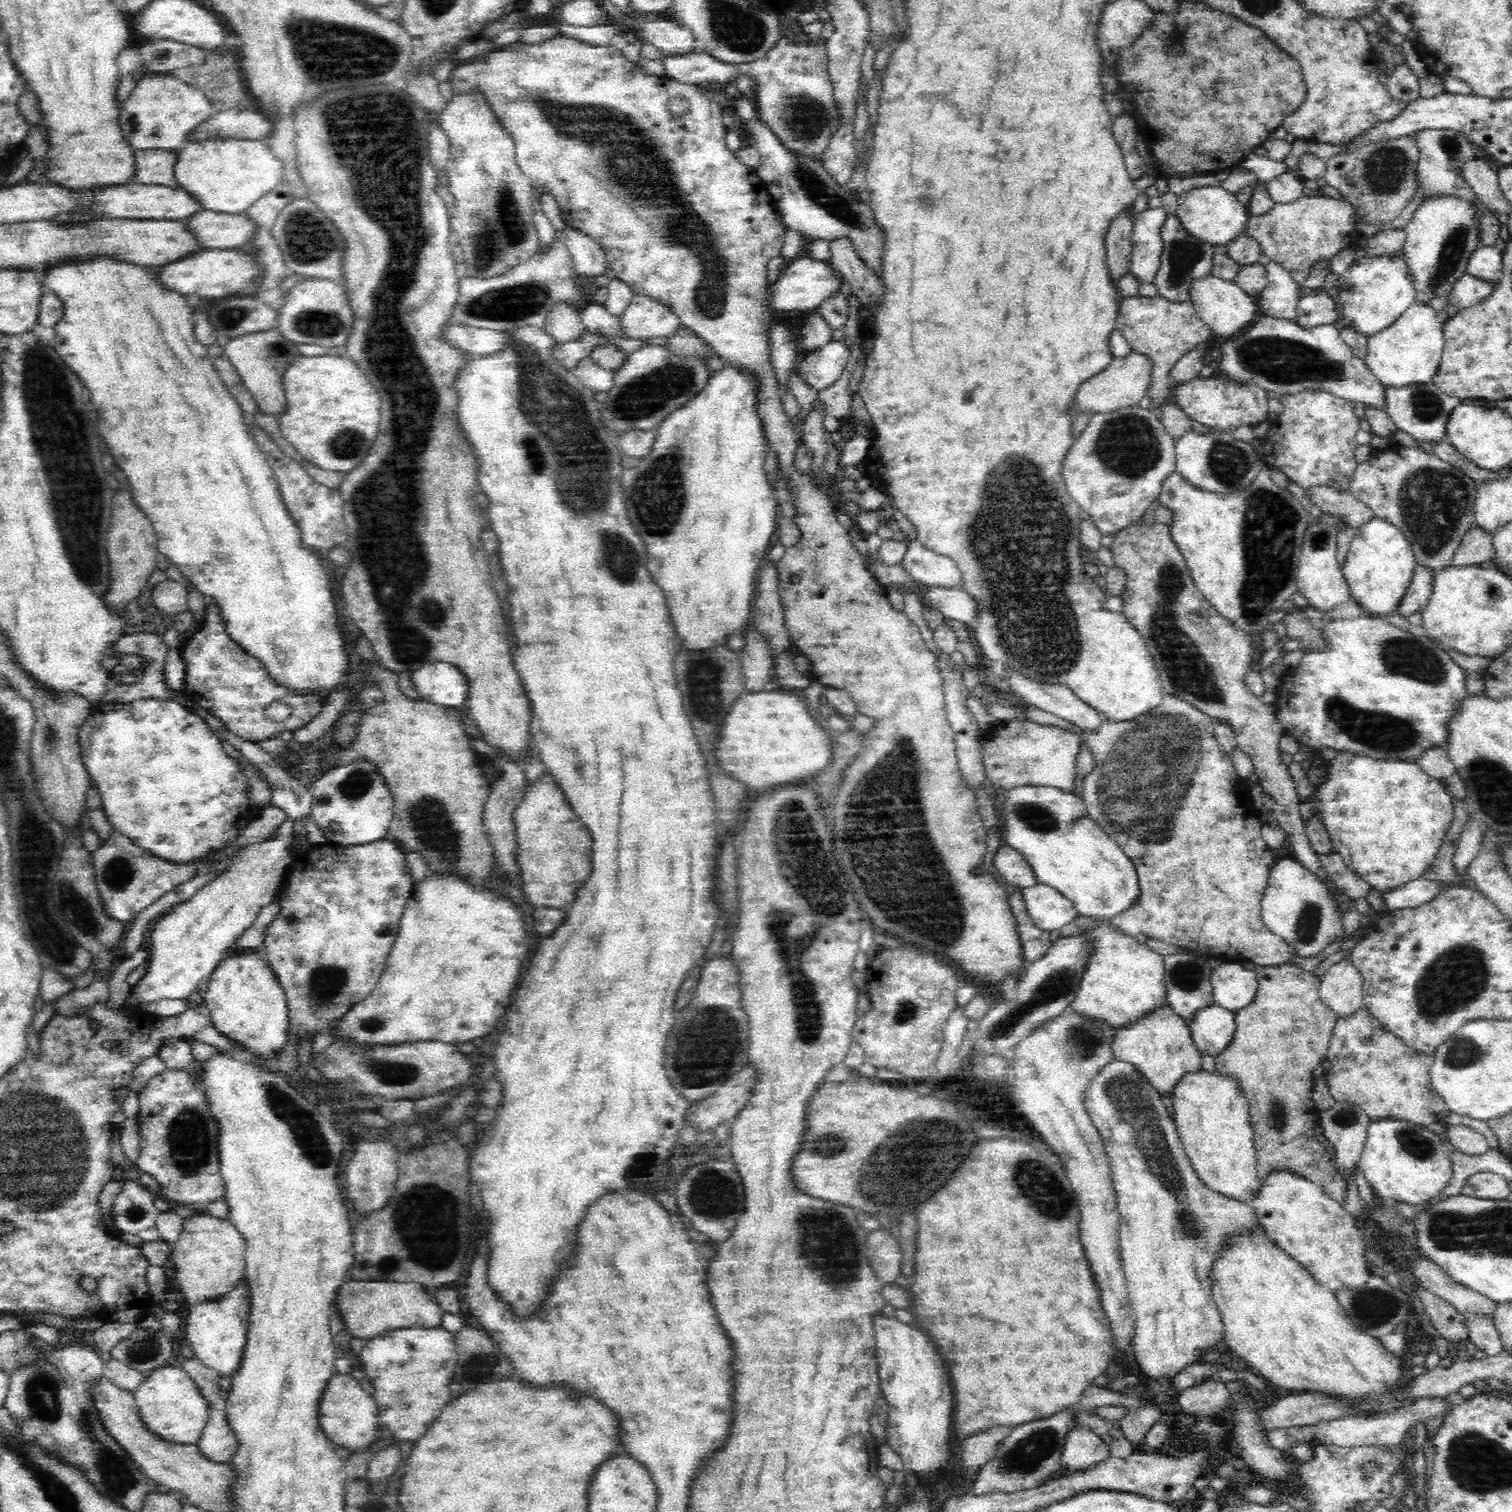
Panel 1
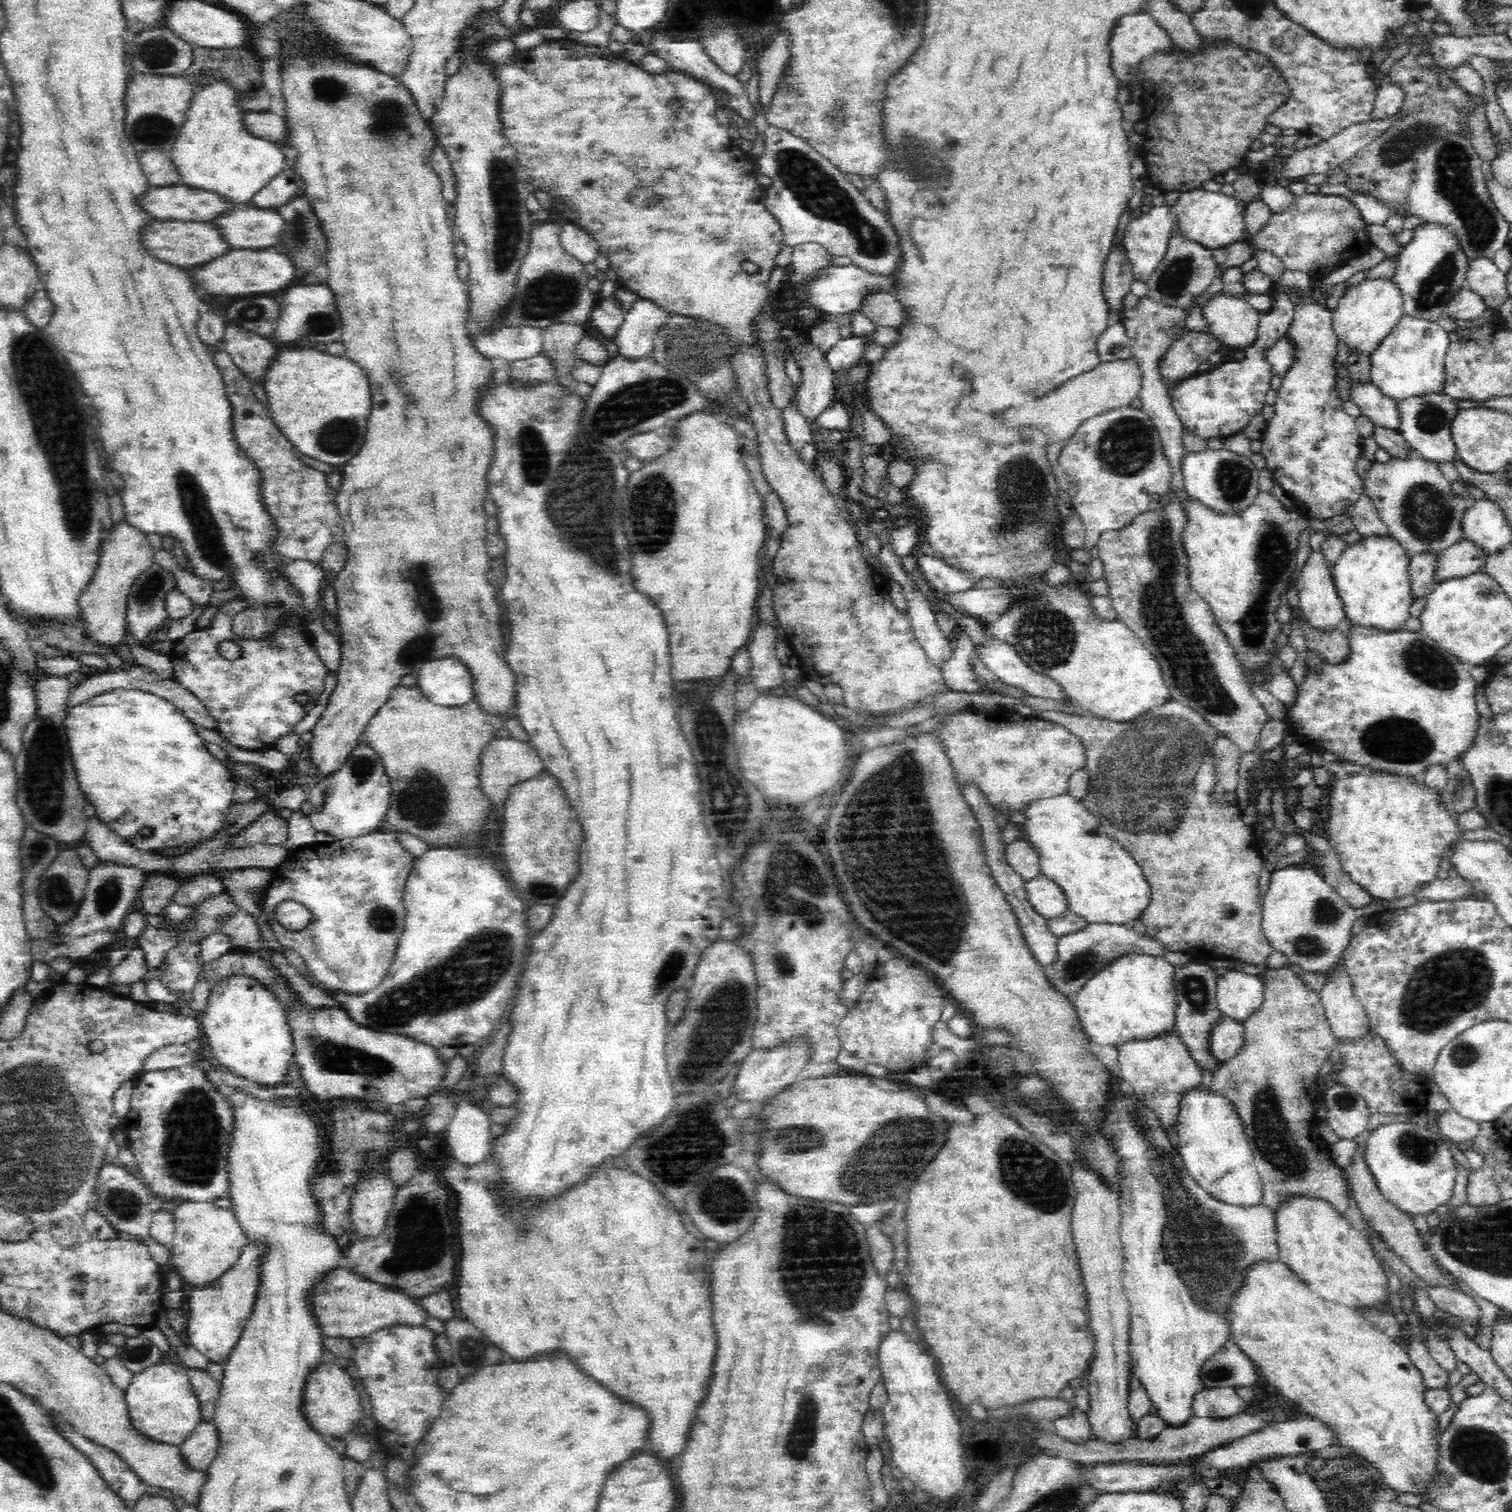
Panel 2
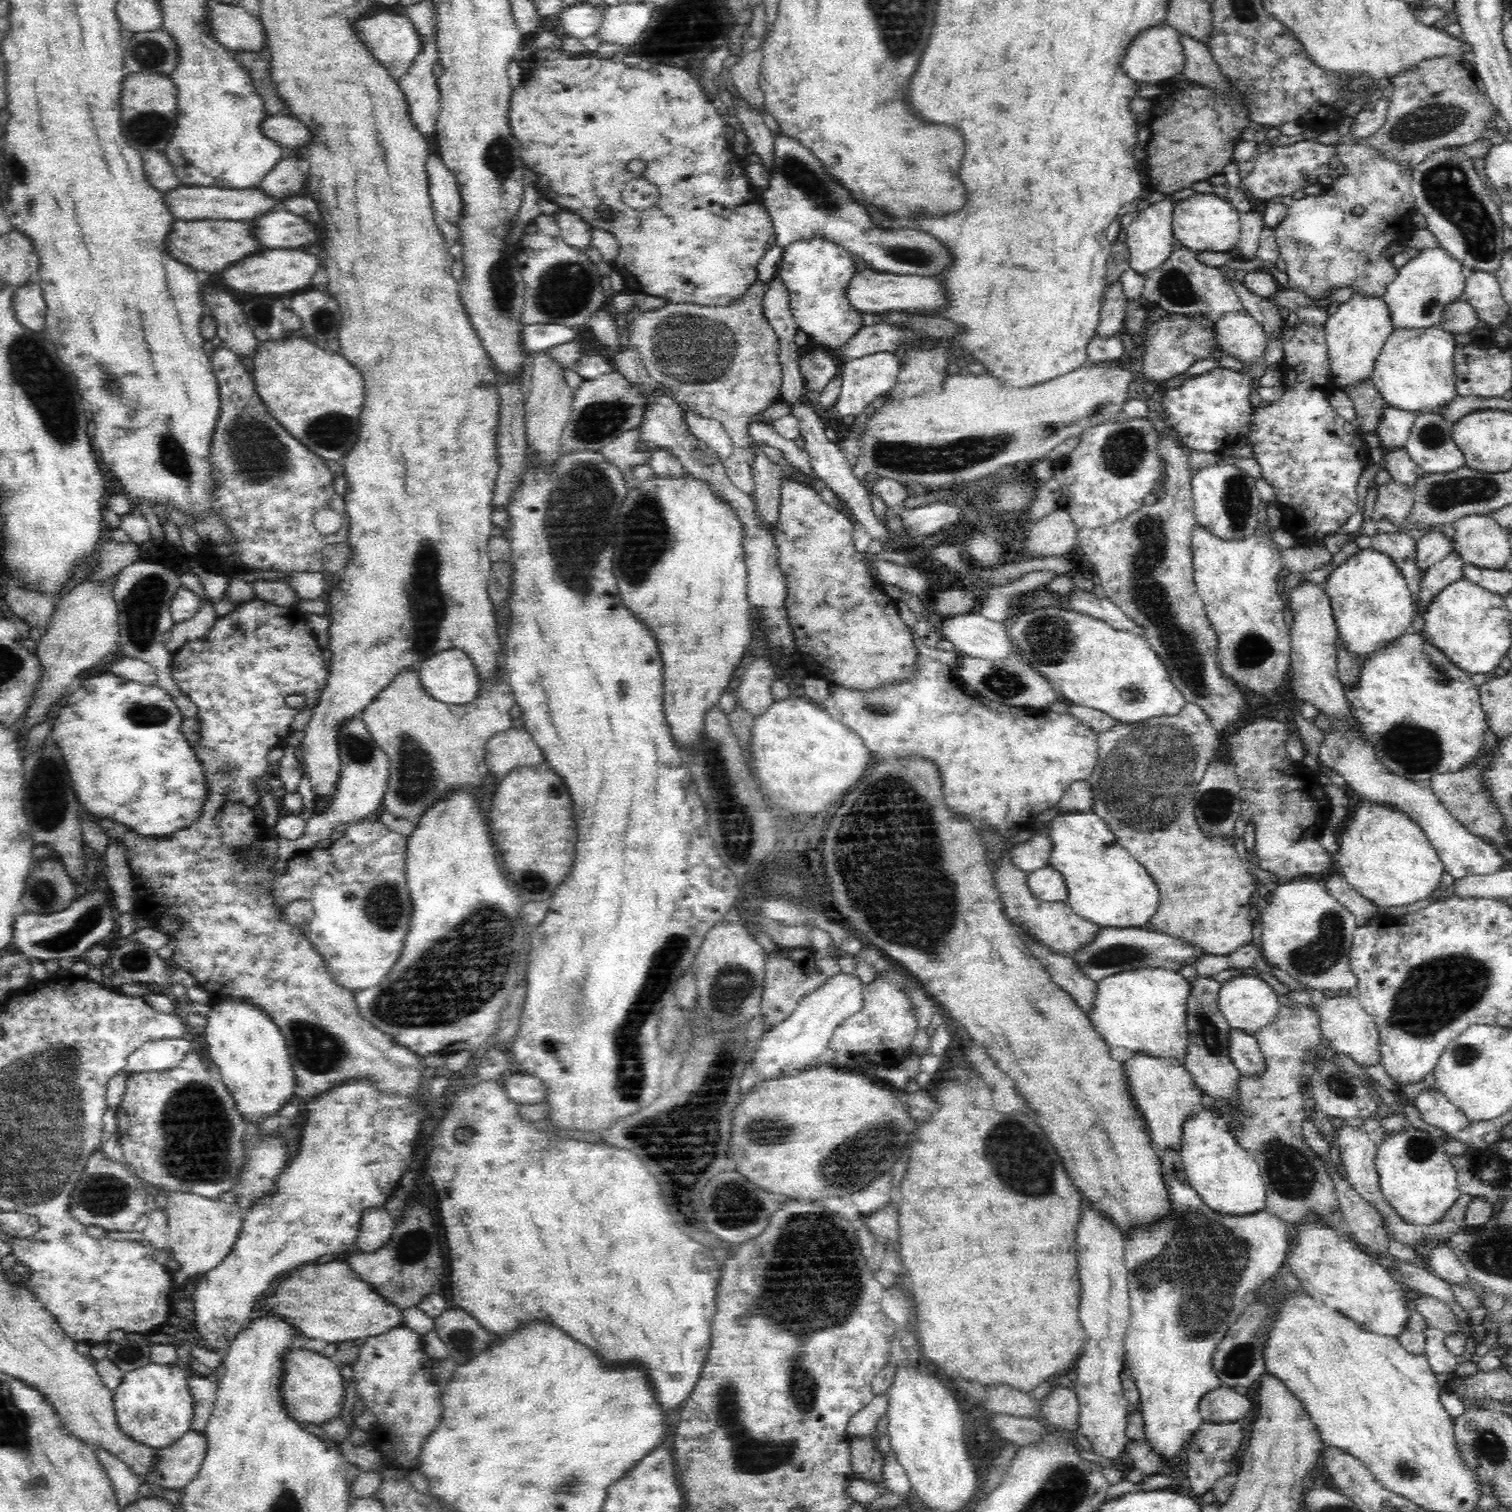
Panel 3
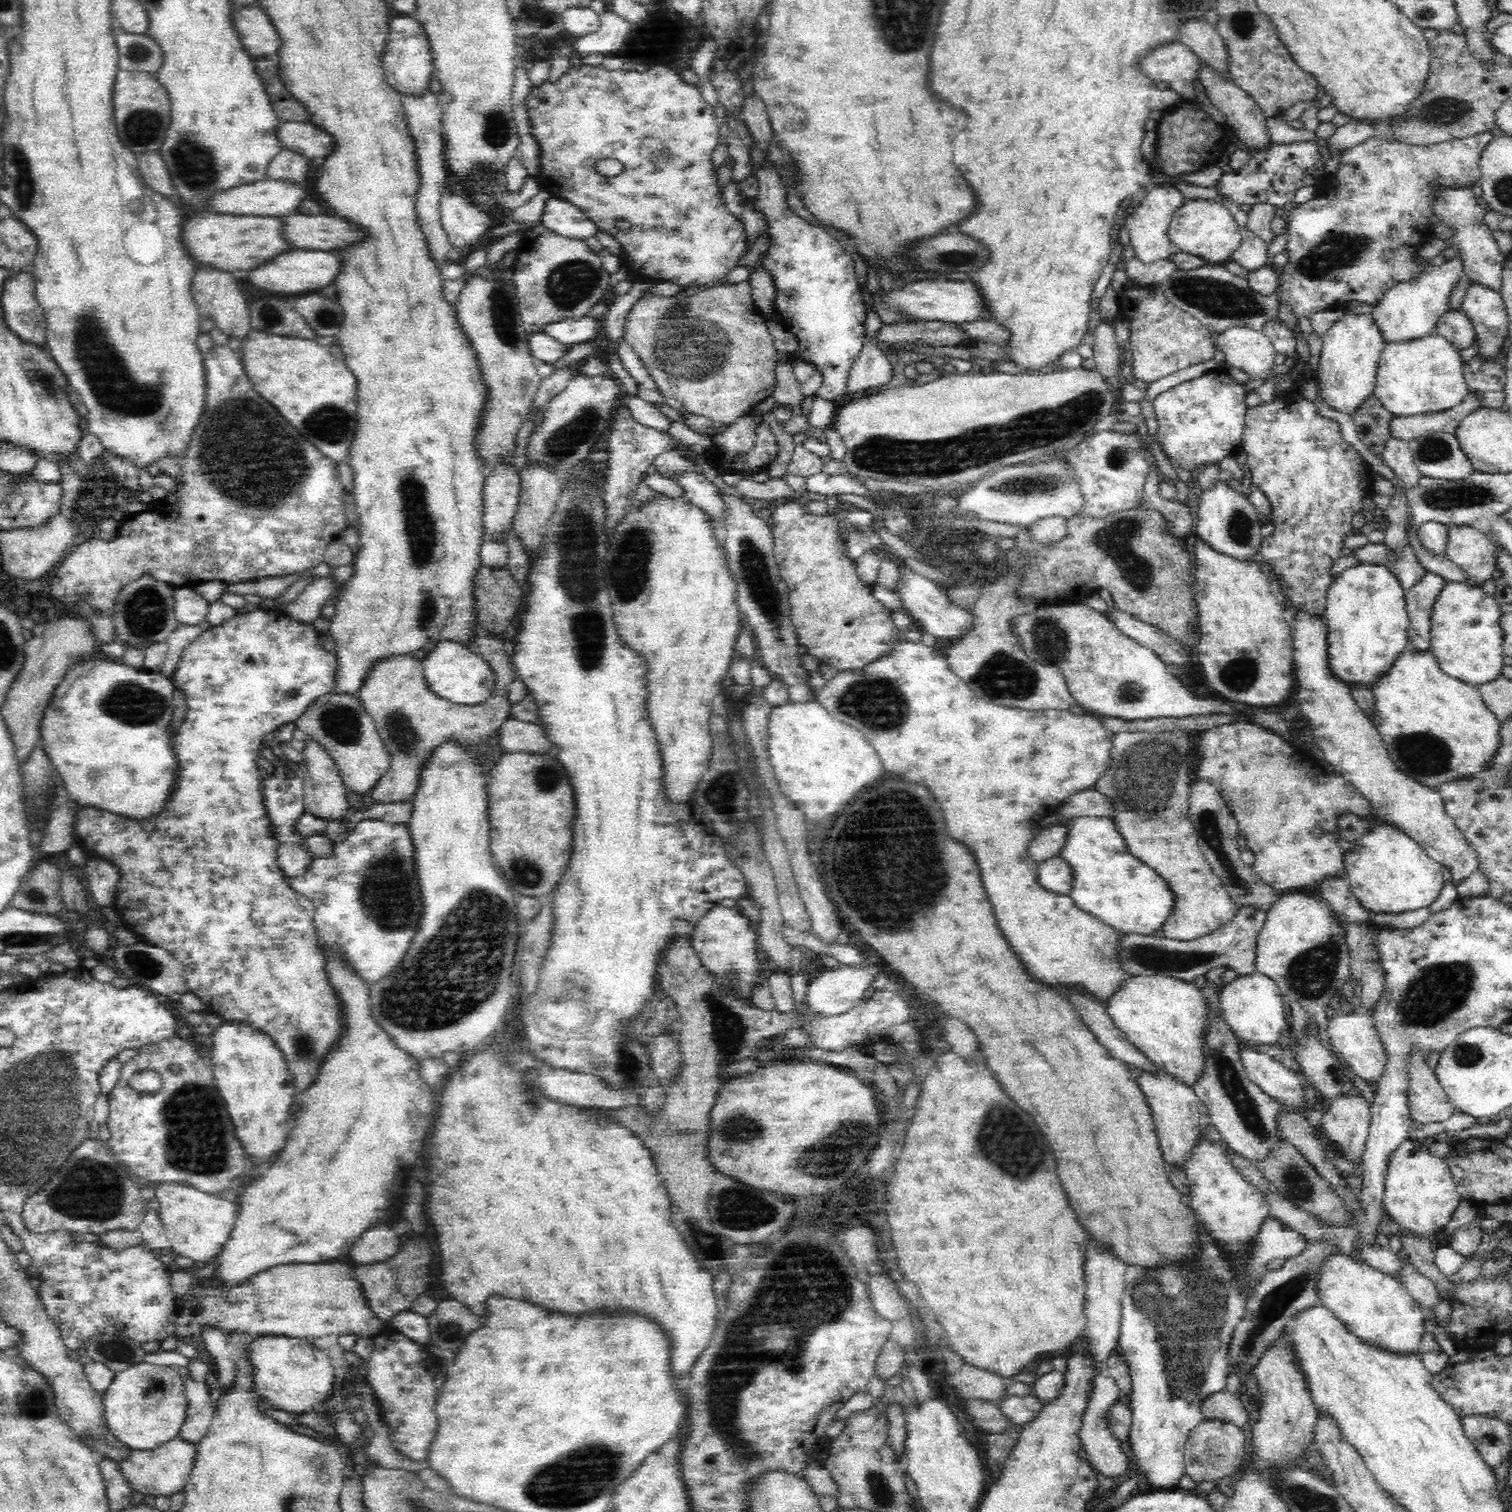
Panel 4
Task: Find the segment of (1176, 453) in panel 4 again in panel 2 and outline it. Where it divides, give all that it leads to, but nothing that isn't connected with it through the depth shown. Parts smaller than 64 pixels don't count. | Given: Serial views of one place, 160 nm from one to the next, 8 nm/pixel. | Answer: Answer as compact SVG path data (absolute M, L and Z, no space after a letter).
M1280 293L1274 306L1262 312L1259 320L1257 340L1245 348L1244 360L1225 359L1221 366L1214 366L1208 372L1193 375L1180 381L1170 391L1170 397L1183 425L1200 438L1222 438L1237 431L1242 431L1253 418L1260 415L1265 404L1266 392L1270 390L1272 378L1271 365L1263 355L1268 346L1274 345L1280 334L1286 336L1294 316L1294 303L1286 293Z

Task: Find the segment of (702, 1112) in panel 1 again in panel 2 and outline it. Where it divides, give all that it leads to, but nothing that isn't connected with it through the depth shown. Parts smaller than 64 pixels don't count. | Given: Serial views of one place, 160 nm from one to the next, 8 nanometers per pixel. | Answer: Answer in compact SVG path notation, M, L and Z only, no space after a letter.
M792 1041L775 1049L753 1049L752 1052L738 1066L734 1084L731 1088L733 1099L730 1104L737 1102L751 1102L756 1104L766 1101L768 1097L775 1097L792 1083L803 1081L806 1076L806 1060L808 1060L808 1045L802 1041Z

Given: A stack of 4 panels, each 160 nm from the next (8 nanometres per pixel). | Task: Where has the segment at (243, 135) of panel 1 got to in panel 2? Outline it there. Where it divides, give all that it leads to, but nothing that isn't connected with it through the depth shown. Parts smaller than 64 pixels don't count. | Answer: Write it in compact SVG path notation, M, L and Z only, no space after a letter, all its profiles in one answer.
M243 111L243 123L256 138L277 142L288 137L288 126L283 118L268 111Z

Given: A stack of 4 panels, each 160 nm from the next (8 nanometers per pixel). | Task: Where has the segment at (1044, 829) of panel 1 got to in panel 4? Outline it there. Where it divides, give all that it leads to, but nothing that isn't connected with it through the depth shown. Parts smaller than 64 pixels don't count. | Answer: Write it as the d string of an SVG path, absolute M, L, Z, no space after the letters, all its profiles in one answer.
M1080 816L1063 822L1067 826L1067 842L1058 856L1071 866L1069 895L1075 905L1122 934L1154 935L1162 929L1174 909L1175 894L1151 866L1132 856L1112 818Z

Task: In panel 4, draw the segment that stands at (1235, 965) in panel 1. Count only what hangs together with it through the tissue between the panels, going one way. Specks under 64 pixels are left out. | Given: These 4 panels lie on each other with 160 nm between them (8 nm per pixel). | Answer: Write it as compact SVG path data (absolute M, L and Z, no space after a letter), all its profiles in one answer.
M1264 974L1240 975L1220 989L1219 1006L1222 1017L1239 1039L1255 1044L1274 1044L1283 1040L1286 1009L1276 982Z

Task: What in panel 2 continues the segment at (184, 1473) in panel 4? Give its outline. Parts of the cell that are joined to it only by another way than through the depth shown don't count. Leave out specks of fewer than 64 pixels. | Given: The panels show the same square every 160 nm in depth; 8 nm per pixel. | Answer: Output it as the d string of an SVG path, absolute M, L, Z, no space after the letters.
M213 1420L202 1421L181 1445L181 1456L189 1468L207 1470L220 1448L220 1437Z

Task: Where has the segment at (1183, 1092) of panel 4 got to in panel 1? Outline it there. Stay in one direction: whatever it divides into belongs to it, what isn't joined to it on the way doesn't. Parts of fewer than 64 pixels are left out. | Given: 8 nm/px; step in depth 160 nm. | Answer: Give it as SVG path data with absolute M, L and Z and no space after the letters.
M1170 1005L1159 1006L1154 1012L1140 1017L1135 1024L1117 1029L1112 1043L1113 1058L1136 1065L1142 1077L1162 1097L1170 1094L1184 1074L1195 1073L1202 1068L1202 1054L1194 1042L1189 1025Z

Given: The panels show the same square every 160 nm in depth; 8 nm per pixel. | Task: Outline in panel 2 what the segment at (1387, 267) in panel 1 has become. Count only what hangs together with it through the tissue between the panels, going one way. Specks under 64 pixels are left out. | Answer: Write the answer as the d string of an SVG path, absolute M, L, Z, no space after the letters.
M1367 279L1350 286L1334 308L1333 329L1337 338L1346 342L1352 352L1358 351L1371 356L1380 342L1390 334L1404 312L1404 298L1392 279Z

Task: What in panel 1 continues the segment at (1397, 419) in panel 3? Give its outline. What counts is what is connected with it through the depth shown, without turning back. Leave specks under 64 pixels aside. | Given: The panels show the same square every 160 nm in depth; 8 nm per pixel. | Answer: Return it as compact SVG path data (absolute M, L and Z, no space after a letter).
M1258 316L1246 329L1240 330L1230 340L1219 344L1222 354L1218 368L1225 376L1235 380L1250 380L1260 389L1274 392L1277 400L1284 395L1297 395L1301 391L1328 391L1340 398L1354 402L1363 402L1374 408L1384 408L1384 386L1378 377L1365 364L1365 359L1356 357L1354 350L1341 337L1340 331L1333 324L1318 325L1314 329L1305 329L1296 320Z

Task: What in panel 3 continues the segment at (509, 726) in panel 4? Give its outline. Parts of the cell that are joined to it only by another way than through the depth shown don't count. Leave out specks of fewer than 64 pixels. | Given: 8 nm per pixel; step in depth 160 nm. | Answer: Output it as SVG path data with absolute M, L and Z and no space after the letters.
M525 729L502 731L487 744L485 766L498 784L514 768L540 766L541 763L545 763L543 750Z

